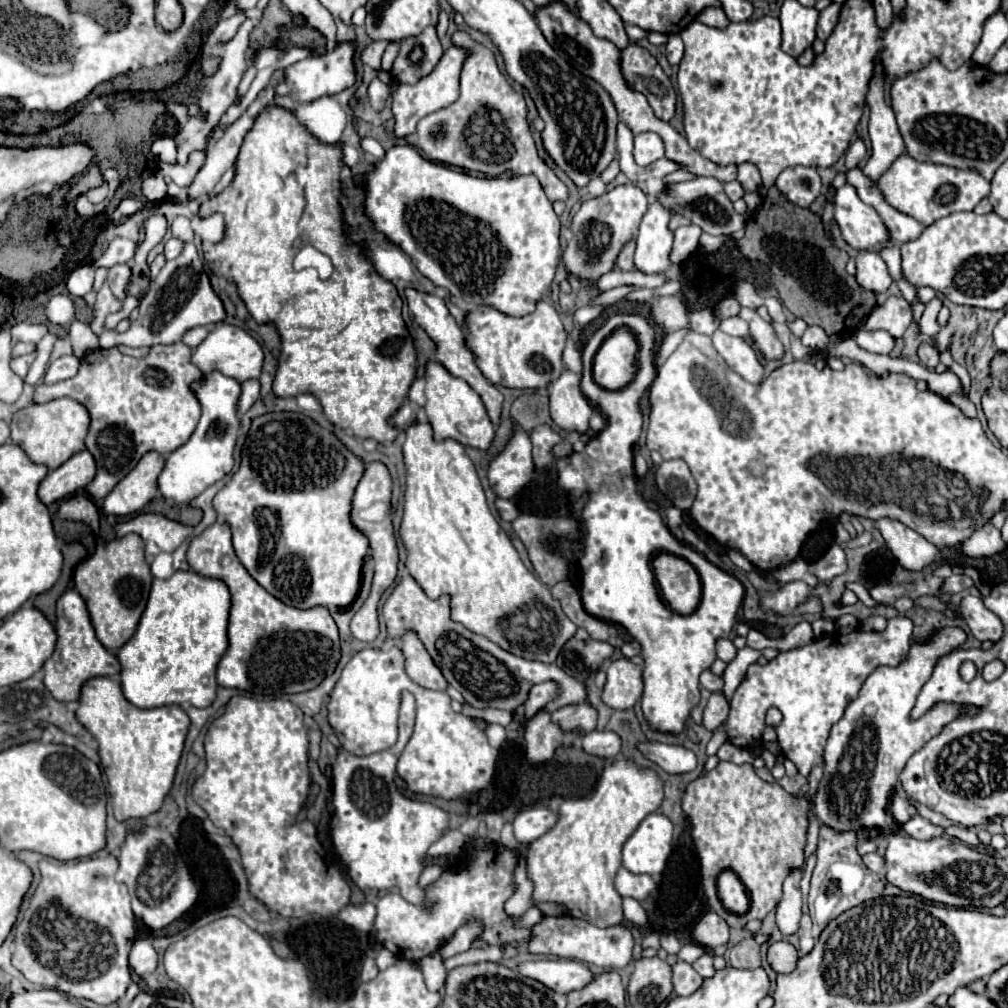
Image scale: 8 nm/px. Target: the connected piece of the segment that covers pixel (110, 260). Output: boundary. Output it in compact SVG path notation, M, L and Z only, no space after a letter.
M115 238L111 240L109 248L103 252L103 256L95 262L95 268L111 268L115 264L125 264L135 254L135 242L129 238Z

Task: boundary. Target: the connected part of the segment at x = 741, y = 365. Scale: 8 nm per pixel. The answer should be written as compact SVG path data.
M717 330L713 336L713 346L719 352L719 356L727 362L731 370L735 370L739 376L743 376L751 384L763 382L763 366L757 358L757 352L749 342L737 336L729 336L721 330Z

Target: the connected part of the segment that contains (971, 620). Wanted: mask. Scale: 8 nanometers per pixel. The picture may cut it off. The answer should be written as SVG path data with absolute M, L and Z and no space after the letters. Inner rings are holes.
M965 596L959 604L959 612L965 618L967 626L971 628L973 636L981 642L991 640L991 642L999 642L1003 638L1003 624L1001 620L989 612L983 604L983 600L979 596Z

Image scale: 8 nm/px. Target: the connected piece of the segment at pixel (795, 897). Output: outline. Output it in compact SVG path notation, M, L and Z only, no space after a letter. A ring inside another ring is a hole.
M791 872L783 884L783 898L777 904L777 928L781 934L791 936L799 930L801 920L801 890L799 890L801 872Z

